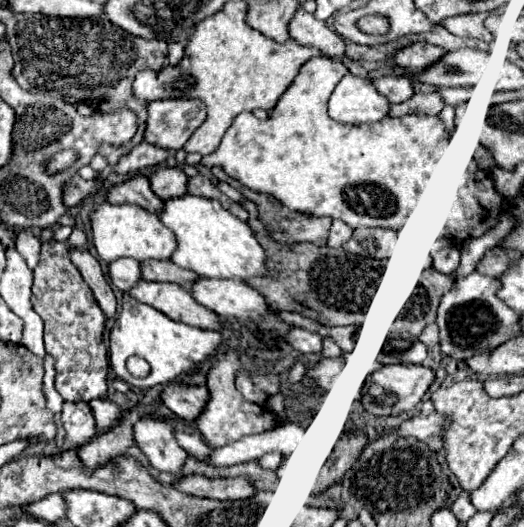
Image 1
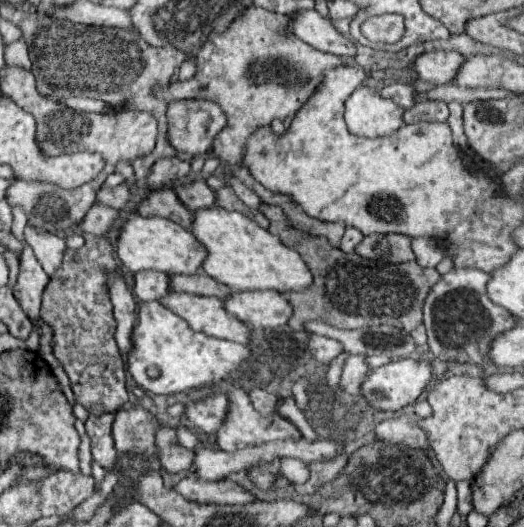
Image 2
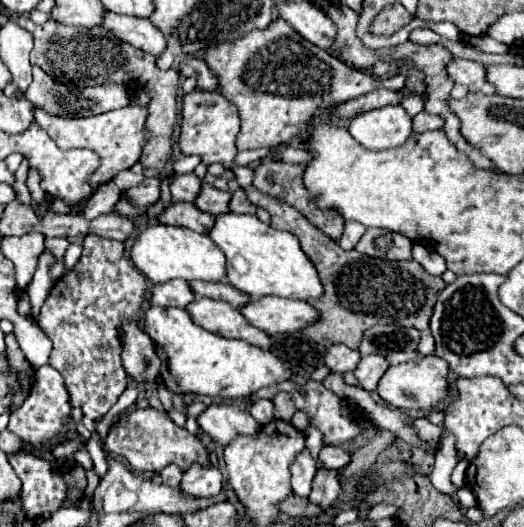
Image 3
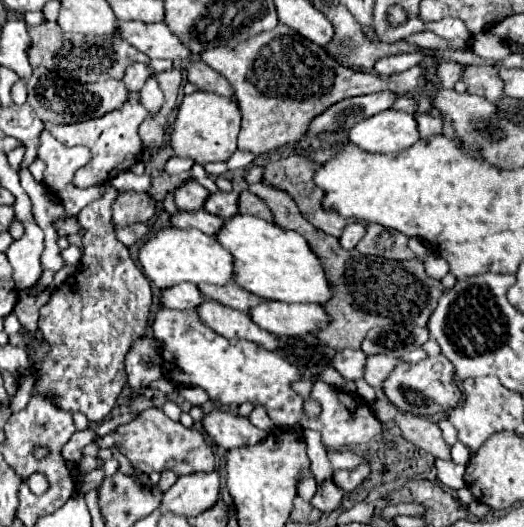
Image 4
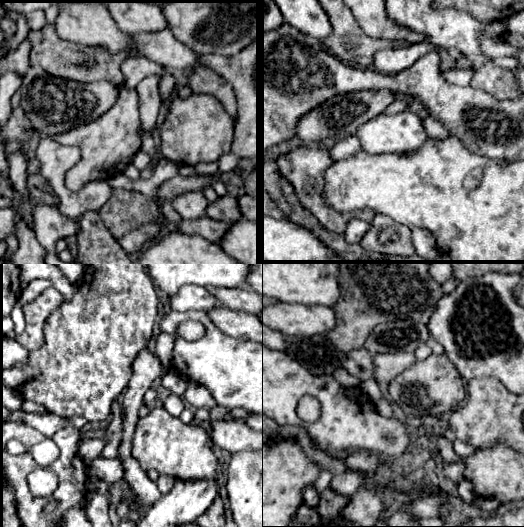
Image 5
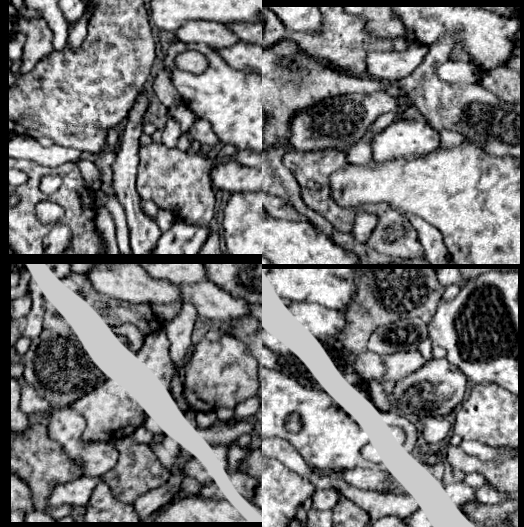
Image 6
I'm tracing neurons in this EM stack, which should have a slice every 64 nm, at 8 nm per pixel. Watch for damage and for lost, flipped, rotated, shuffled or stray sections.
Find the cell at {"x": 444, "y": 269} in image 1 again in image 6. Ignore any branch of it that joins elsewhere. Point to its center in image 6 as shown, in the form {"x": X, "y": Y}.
{"x": 448, "y": 275}

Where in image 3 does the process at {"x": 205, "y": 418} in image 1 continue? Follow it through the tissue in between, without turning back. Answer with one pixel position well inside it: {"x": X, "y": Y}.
{"x": 258, "y": 466}

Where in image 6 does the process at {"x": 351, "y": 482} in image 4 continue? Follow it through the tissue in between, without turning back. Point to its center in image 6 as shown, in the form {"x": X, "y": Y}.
{"x": 324, "y": 501}

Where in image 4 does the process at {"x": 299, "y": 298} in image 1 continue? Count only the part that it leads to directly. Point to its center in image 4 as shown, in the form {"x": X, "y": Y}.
{"x": 368, "y": 291}

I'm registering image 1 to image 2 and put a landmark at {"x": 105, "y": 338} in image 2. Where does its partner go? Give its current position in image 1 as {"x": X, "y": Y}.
{"x": 90, "y": 332}

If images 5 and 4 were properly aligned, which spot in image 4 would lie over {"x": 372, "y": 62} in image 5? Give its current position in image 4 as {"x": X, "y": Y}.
{"x": 370, "y": 66}

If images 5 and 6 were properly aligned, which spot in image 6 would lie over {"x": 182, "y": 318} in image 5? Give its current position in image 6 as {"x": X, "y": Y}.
{"x": 181, "y": 51}

